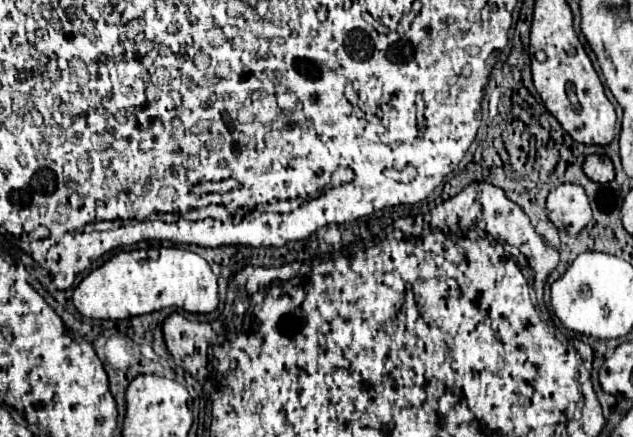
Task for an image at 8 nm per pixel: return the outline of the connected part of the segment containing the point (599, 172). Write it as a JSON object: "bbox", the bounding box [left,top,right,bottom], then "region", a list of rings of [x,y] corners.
{"bbox":[584,154,614,184],"region":[[[592,154],[586,158],[584,162],[584,174],[600,184],[608,184],[614,180],[614,168],[612,168],[612,160],[608,156],[598,156]]]}

